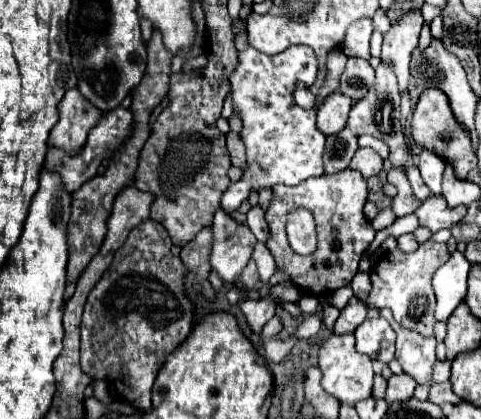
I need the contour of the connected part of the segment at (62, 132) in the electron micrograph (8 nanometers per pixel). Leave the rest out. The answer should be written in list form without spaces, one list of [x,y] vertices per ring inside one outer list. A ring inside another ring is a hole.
[[[78,89],[66,91],[64,99],[58,103],[60,121],[50,131],[48,145],[56,145],[64,151],[80,149],[86,143],[90,127],[94,127],[102,111],[92,105]]]

